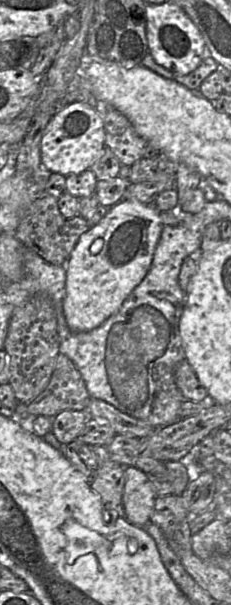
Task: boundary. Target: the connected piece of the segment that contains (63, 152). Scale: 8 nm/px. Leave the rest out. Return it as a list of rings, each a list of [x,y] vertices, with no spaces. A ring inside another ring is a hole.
[[[73,101],[57,111],[41,139],[41,162],[50,173],[77,175],[89,169],[105,147],[104,123],[98,112],[81,102]]]

